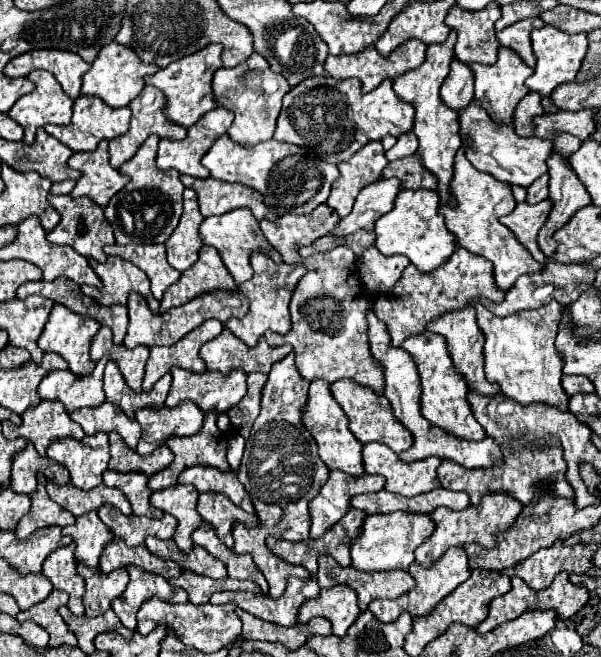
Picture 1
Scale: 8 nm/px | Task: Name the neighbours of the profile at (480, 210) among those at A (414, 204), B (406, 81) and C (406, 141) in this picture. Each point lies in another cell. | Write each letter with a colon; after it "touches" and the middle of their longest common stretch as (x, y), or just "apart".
A: touches (445, 225)
B: touches (450, 181)
C: apart

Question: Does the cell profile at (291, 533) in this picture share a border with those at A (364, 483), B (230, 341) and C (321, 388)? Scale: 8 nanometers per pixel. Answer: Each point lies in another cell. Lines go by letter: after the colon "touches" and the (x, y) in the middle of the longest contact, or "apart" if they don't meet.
A: touches (309, 503)
B: touches (278, 361)
C: touches (310, 433)

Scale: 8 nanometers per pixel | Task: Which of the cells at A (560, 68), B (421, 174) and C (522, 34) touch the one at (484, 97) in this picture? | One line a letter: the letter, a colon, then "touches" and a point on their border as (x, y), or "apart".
A: touches (527, 78)
B: apart
C: touches (519, 56)

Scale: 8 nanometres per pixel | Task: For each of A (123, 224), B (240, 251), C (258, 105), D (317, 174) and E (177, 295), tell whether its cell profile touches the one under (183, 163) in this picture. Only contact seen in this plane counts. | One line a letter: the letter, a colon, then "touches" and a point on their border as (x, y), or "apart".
A: touches (156, 162)
B: apart
C: touches (232, 114)
D: touches (207, 151)
E: apart

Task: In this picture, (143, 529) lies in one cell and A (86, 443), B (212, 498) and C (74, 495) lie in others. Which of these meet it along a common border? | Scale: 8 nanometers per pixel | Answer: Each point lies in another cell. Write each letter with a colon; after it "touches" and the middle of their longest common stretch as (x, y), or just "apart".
A: apart
B: apart
C: touches (116, 509)

